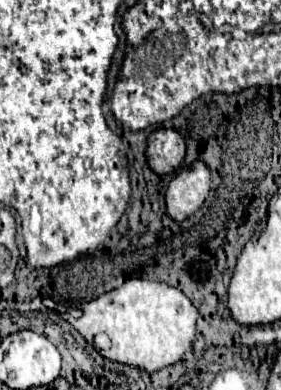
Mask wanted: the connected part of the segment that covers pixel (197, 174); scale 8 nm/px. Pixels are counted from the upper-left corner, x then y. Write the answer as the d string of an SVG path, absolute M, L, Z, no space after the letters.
M202 161L182 169L166 189L166 215L184 221L202 207L210 191L210 171Z

